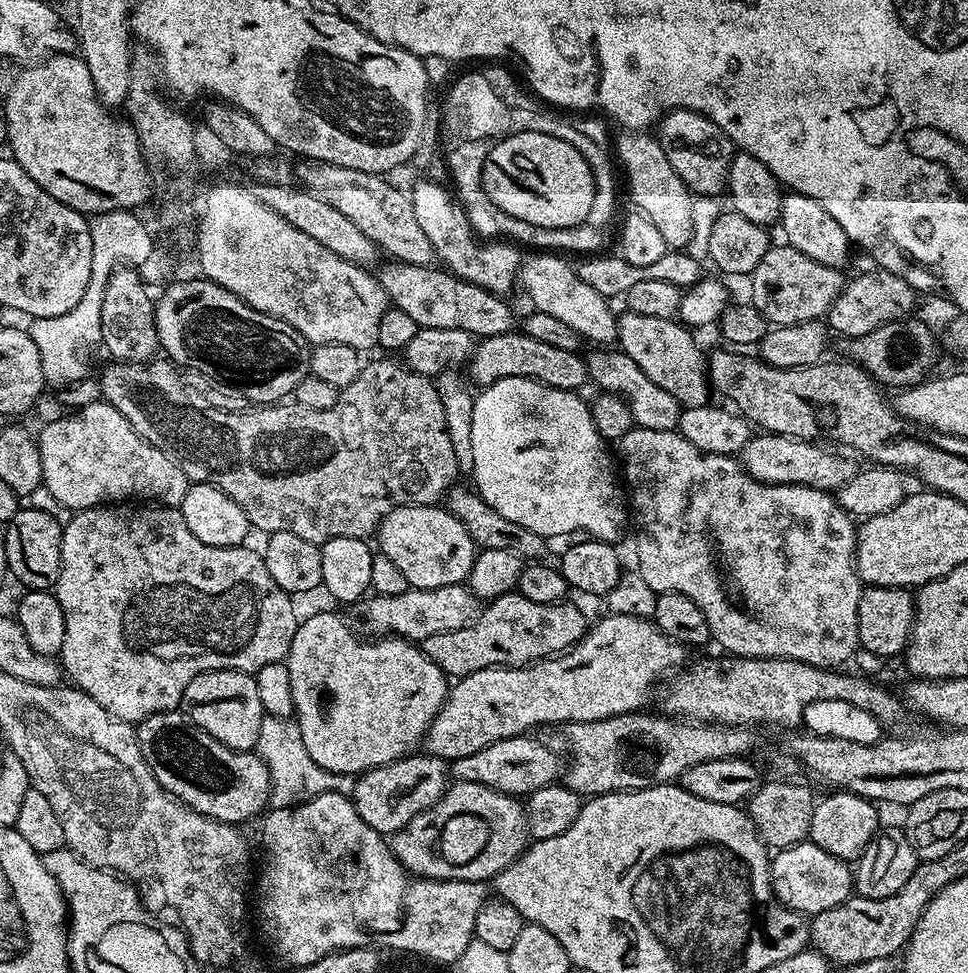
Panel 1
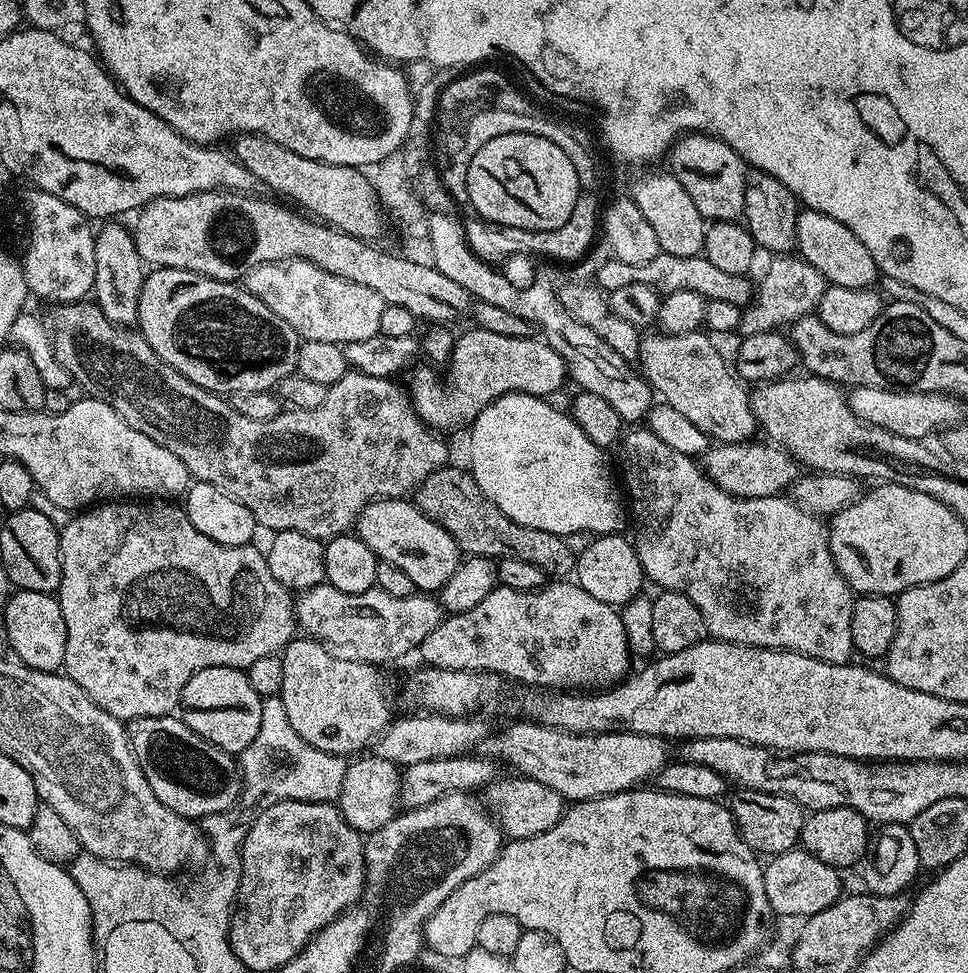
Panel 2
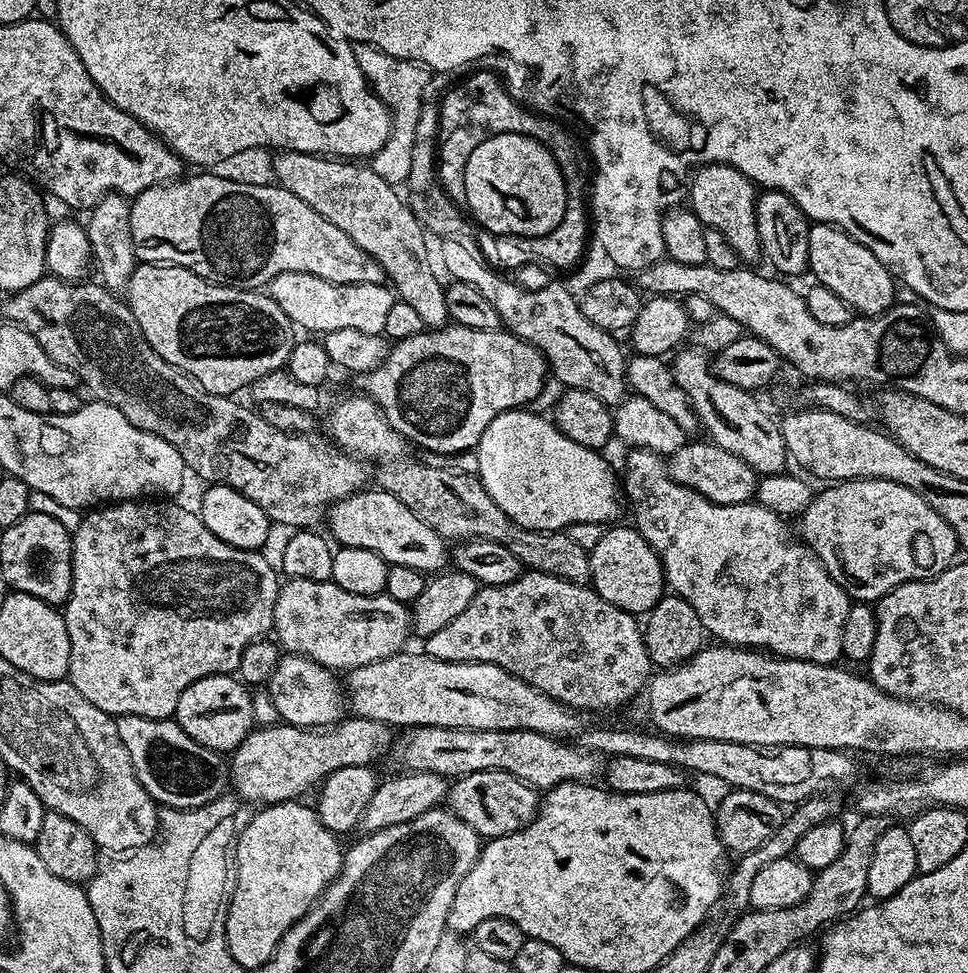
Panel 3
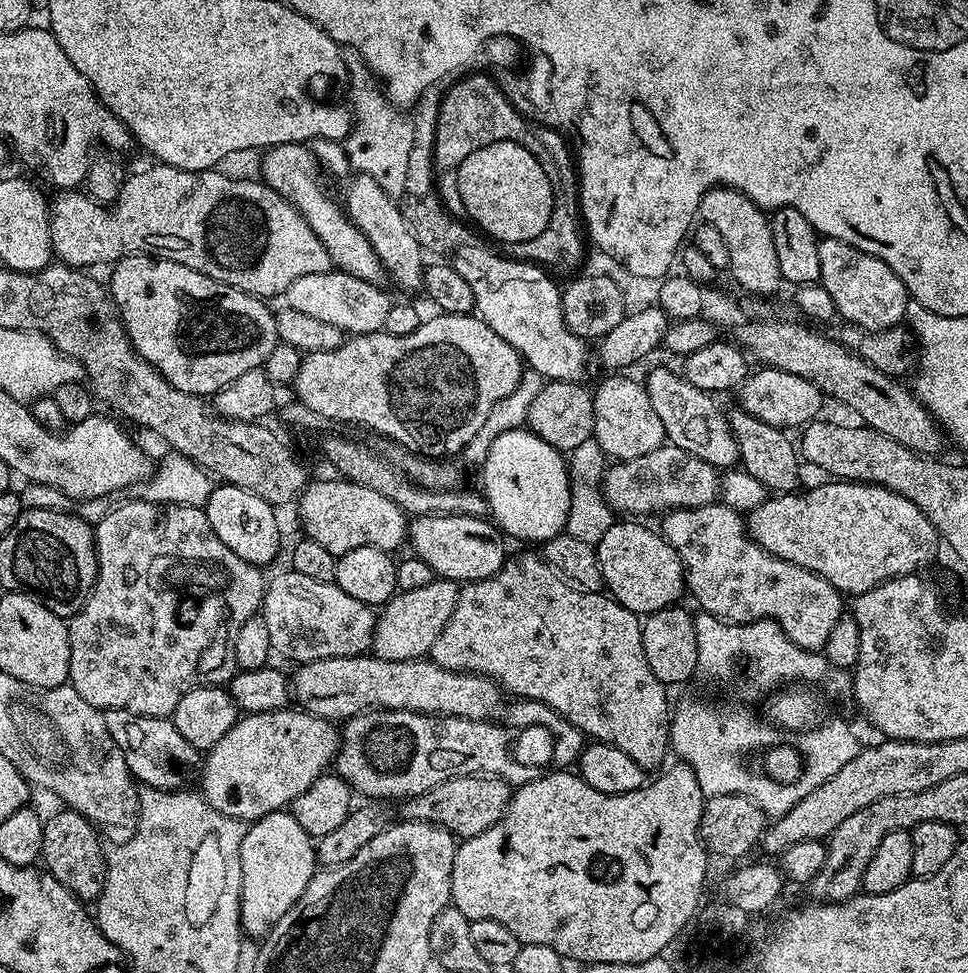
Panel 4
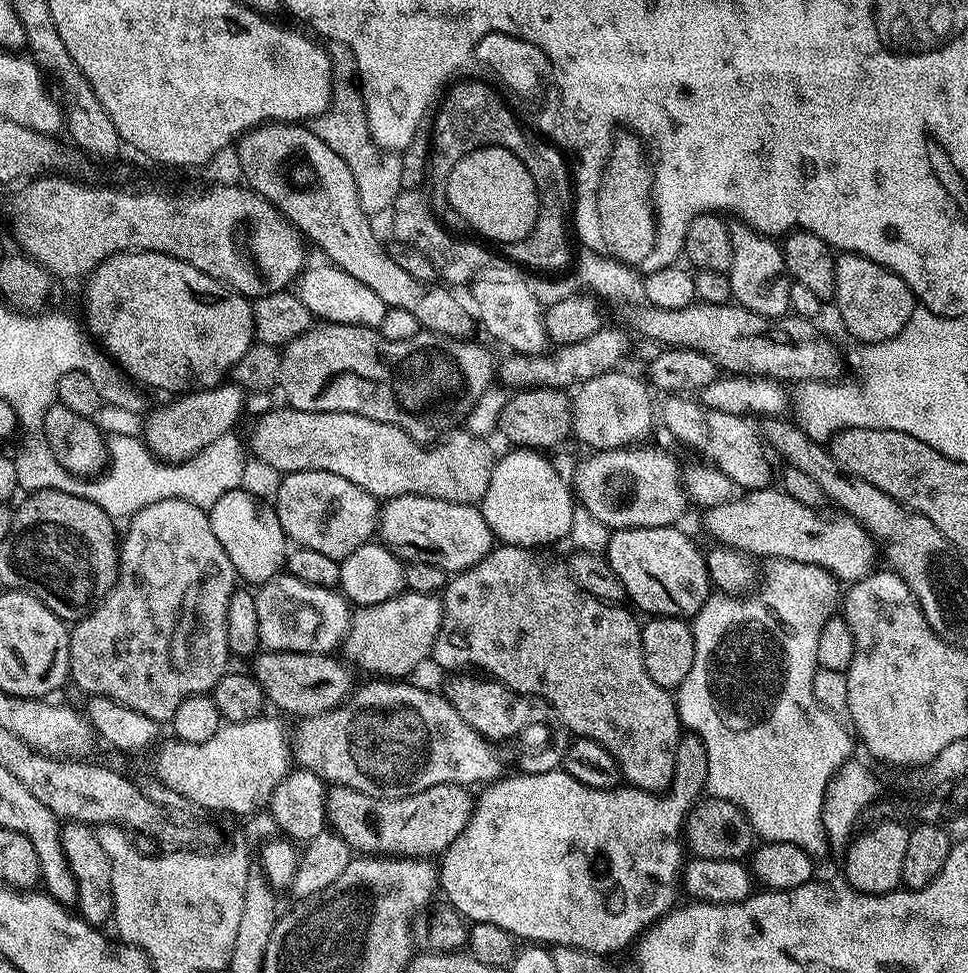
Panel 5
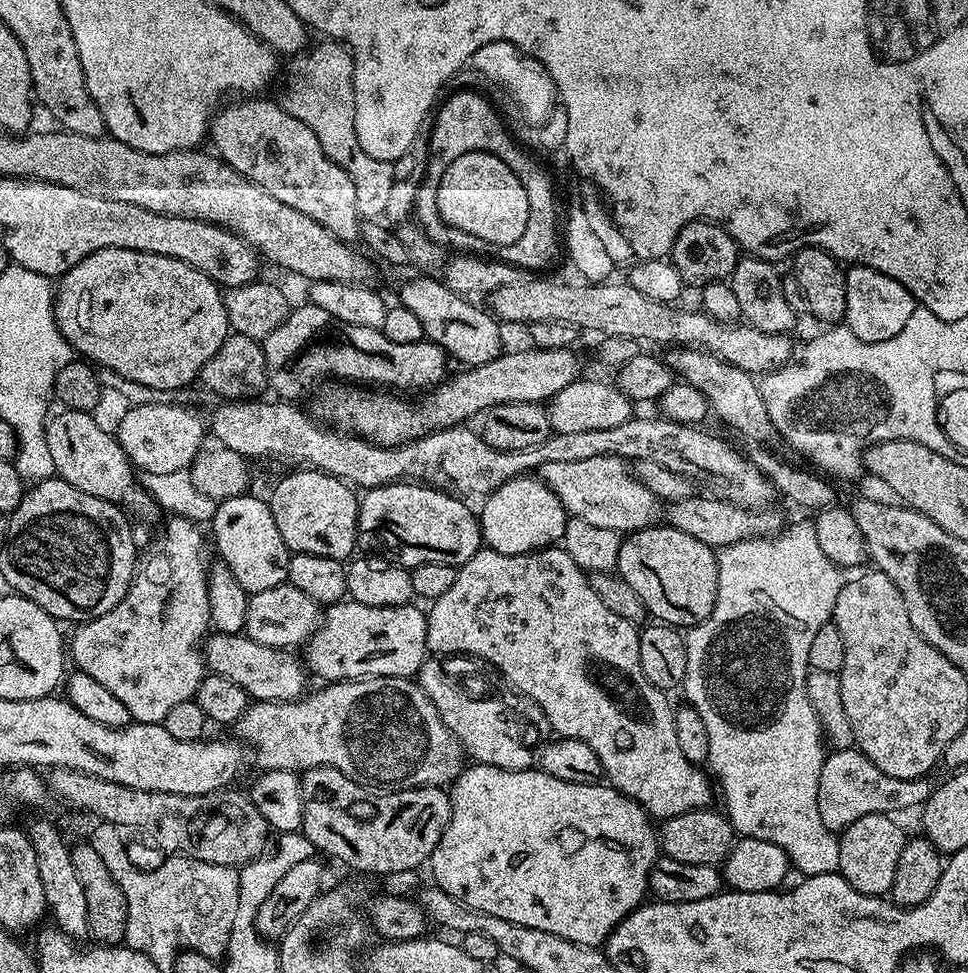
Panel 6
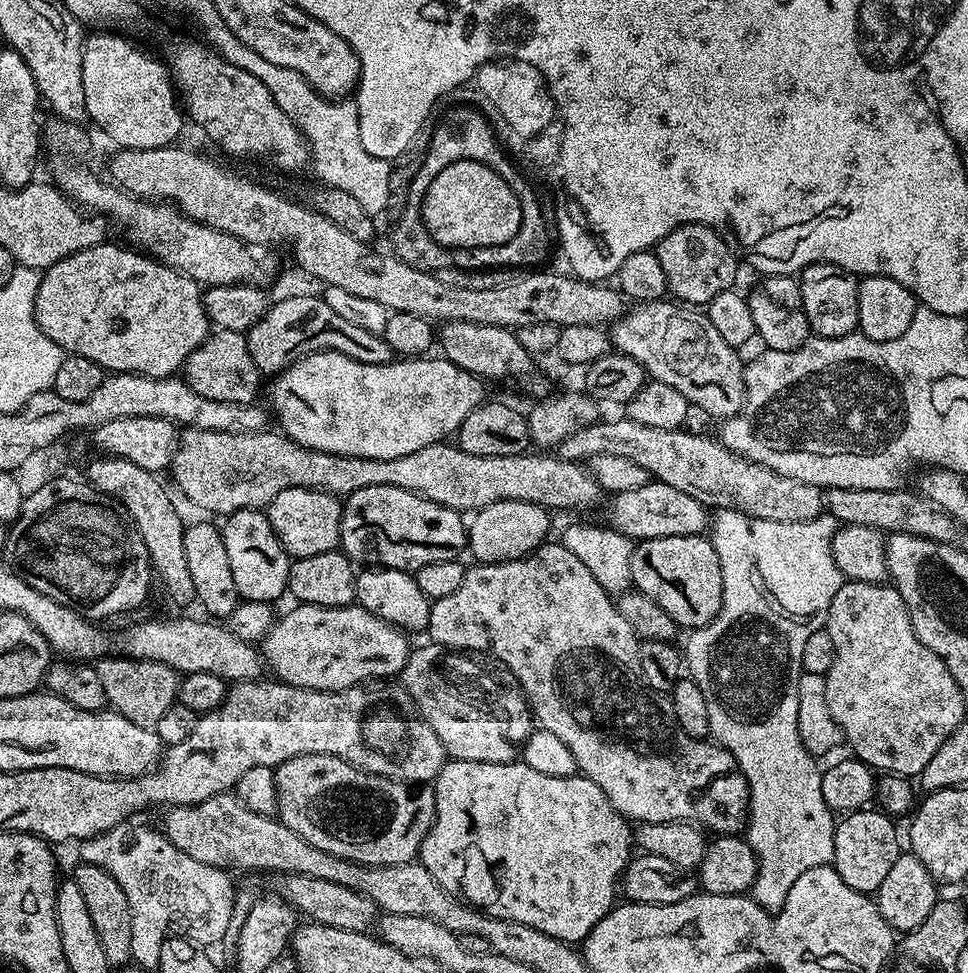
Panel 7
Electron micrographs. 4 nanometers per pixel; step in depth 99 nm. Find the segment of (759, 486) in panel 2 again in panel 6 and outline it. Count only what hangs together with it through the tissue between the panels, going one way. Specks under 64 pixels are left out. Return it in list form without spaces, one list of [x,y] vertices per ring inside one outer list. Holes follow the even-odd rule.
[[[599,456],[598,458],[585,458],[579,462],[546,462],[546,466],[538,469],[539,479],[562,502],[569,517],[590,522],[590,526],[602,526],[602,530],[614,530],[621,534],[638,532],[642,528],[651,528],[657,523],[656,507],[658,501],[655,493],[651,492],[637,478],[635,471],[630,467],[629,461],[621,456]]]

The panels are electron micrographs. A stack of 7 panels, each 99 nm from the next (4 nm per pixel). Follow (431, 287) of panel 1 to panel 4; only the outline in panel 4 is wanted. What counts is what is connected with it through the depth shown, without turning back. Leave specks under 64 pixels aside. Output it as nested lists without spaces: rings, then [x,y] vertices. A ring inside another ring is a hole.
[[[159,162],[153,163],[153,165],[153,168],[144,168],[141,172],[134,173],[133,176],[131,173],[125,179],[120,191],[120,197],[111,206],[96,203],[91,196],[80,190],[61,191],[58,195],[60,197],[56,201],[53,199],[50,204],[52,251],[55,259],[59,263],[67,264],[69,268],[88,270],[91,269],[91,264],[109,263],[108,265],[111,265],[125,254],[151,254],[157,258],[173,260],[182,266],[190,266],[190,270],[198,270],[198,274],[206,274],[218,282],[229,284],[238,290],[261,298],[276,296],[279,292],[280,295],[287,293],[290,285],[298,278],[306,278],[306,274],[322,274],[323,272],[333,271],[332,258],[326,250],[326,246],[318,238],[318,234],[310,228],[310,222],[306,222],[306,218],[302,213],[290,202],[286,202],[286,198],[282,198],[282,194],[278,194],[270,185],[261,182],[259,179],[235,181],[232,178],[226,178],[225,175],[215,170],[191,172],[190,170],[182,170],[181,168],[175,168],[169,164],[161,164]]]

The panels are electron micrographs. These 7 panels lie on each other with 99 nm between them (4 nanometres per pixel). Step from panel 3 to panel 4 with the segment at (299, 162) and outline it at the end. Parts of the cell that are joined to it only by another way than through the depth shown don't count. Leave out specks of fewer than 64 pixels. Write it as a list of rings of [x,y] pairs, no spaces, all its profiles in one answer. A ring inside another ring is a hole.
[[[358,174],[352,179],[354,180],[349,184],[344,198],[342,197],[345,212],[374,246],[375,253],[383,263],[385,273],[390,278],[392,276],[400,287],[419,291],[423,287],[426,256],[405,220],[401,207],[369,175]]]

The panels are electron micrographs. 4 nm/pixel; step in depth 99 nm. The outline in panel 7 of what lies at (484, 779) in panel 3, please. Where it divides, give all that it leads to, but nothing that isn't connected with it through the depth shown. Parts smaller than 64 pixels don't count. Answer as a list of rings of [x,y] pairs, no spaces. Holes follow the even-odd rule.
[[[302,754],[301,756],[295,756],[276,765],[274,771],[276,774],[276,816],[286,826],[290,826],[290,830],[294,830],[294,834],[306,838],[306,842],[310,842],[310,846],[318,846],[318,850],[326,850],[326,854],[334,854],[343,860],[353,860],[359,864],[371,864],[372,866],[410,864],[419,857],[422,842],[436,817],[435,787],[420,786],[413,790],[409,785],[399,780],[388,780],[384,776],[369,776],[361,768],[355,768],[350,762],[330,754]]]

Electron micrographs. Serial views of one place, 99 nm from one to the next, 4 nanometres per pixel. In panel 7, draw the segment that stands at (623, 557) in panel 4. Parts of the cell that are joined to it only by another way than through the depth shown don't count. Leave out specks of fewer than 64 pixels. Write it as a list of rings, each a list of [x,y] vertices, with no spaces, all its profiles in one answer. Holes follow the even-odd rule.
[[[703,535],[639,541],[632,550],[632,582],[635,591],[654,598],[684,630],[709,624],[719,614],[724,597],[718,554]]]

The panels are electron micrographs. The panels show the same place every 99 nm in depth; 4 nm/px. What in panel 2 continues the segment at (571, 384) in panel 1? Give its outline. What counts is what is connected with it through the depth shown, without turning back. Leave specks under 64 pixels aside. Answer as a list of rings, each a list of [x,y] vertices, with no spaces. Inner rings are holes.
[[[473,327],[473,332],[459,333],[452,347],[451,359],[446,364],[448,381],[443,384],[436,377],[437,369],[411,369],[406,391],[412,398],[412,407],[429,428],[460,428],[471,425],[490,402],[511,392],[525,392],[531,396],[551,397],[563,386],[568,376],[564,359],[543,339],[533,337],[506,337],[490,330]]]

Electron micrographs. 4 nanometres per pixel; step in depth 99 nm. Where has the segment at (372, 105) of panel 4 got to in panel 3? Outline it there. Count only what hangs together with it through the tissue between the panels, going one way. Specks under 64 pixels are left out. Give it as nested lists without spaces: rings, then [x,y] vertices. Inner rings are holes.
[[[353,43],[352,53],[358,62],[358,70],[362,70],[366,82],[376,96],[382,98],[382,102],[392,113],[392,129],[388,135],[388,141],[372,155],[370,167],[374,173],[393,186],[403,185],[410,174],[410,157],[414,151],[414,130],[418,130],[422,90],[428,81],[429,69],[412,60],[394,58],[390,54],[378,50],[378,46],[369,44]]]

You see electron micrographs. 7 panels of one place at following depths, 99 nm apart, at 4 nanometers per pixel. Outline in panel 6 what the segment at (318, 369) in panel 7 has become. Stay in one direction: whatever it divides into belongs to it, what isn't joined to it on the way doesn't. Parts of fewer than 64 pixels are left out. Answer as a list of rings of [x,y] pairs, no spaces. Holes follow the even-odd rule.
[[[528,346],[525,352],[507,352],[485,364],[460,370],[464,372],[457,376],[449,375],[425,395],[429,396],[421,404],[399,400],[396,397],[399,395],[388,390],[365,390],[360,386],[332,388],[320,400],[323,419],[353,436],[362,436],[373,444],[392,448],[395,444],[407,444],[409,440],[417,440],[441,428],[463,425],[471,416],[479,417],[488,408],[499,404],[547,402],[562,390],[562,386],[570,386],[570,382],[581,379],[580,360],[572,348],[546,350]]]

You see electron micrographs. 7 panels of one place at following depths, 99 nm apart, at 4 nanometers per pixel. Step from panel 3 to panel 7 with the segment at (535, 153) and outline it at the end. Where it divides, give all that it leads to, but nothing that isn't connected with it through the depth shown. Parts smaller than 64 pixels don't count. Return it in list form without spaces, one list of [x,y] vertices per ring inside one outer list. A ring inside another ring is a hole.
[[[463,160],[454,162],[454,166],[446,166],[446,170],[442,170],[438,178],[430,182],[430,188],[426,190],[426,196],[421,201],[420,219],[429,232],[433,245],[440,247],[441,244],[445,250],[498,246],[510,242],[510,238],[518,234],[518,226],[522,222],[522,206],[516,197],[516,189],[506,186],[506,182],[502,182],[502,178],[494,174],[490,166],[482,162]]]

